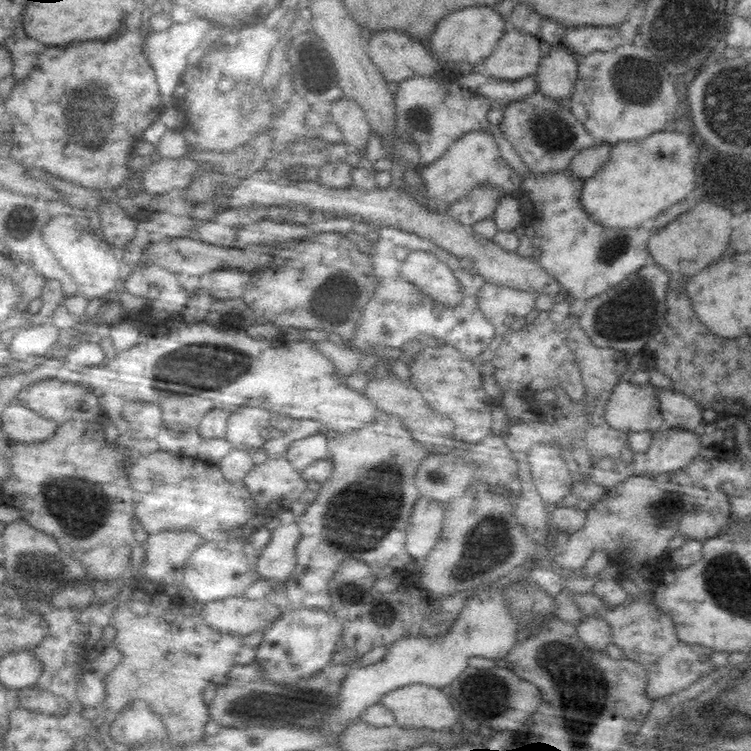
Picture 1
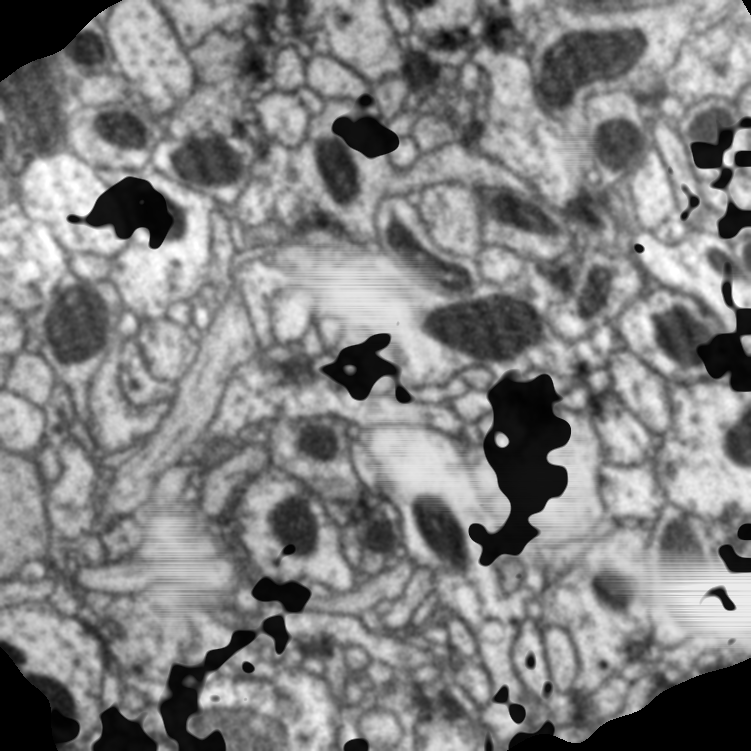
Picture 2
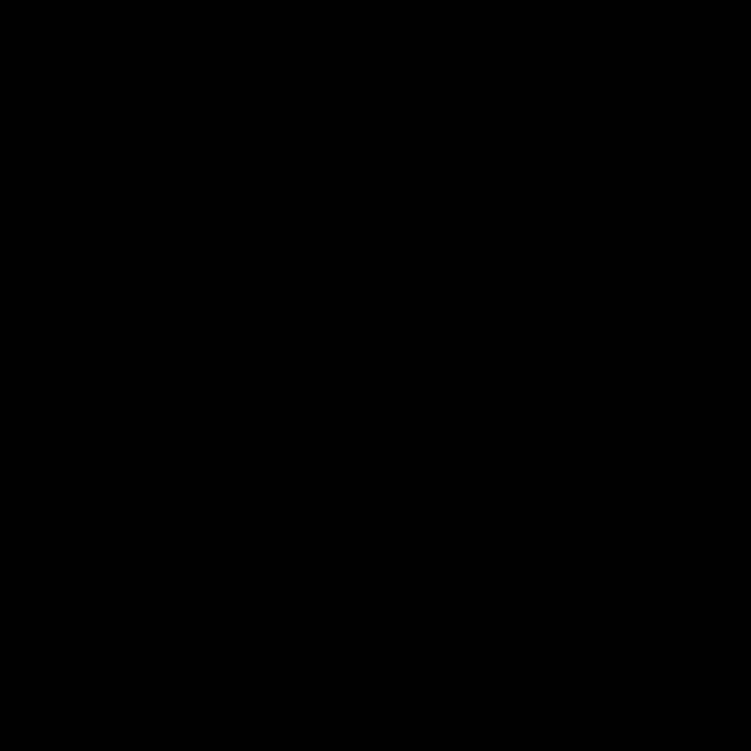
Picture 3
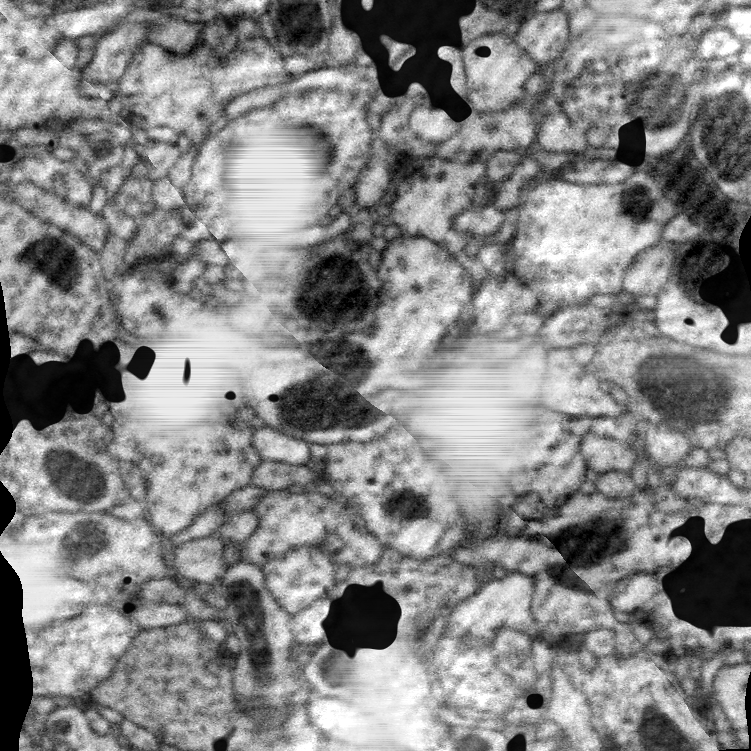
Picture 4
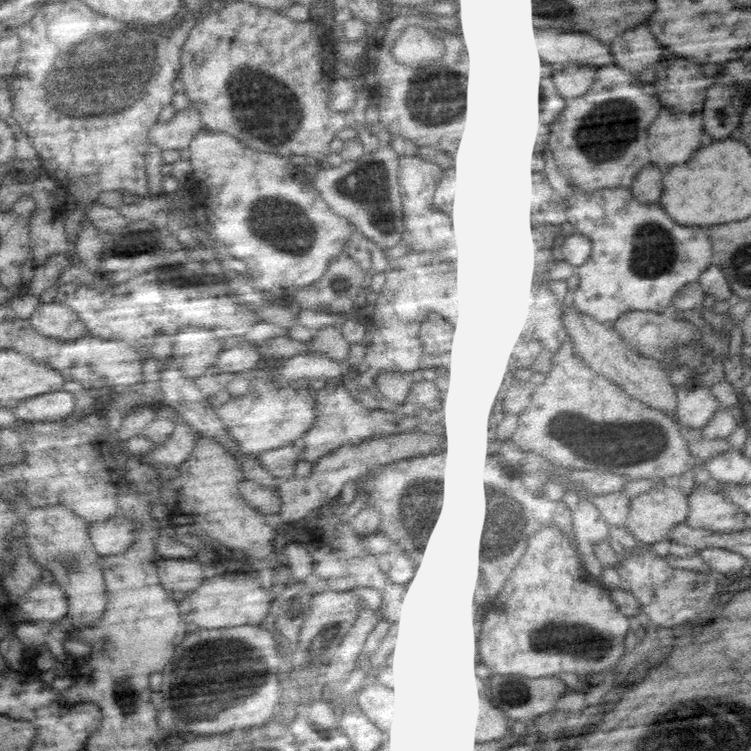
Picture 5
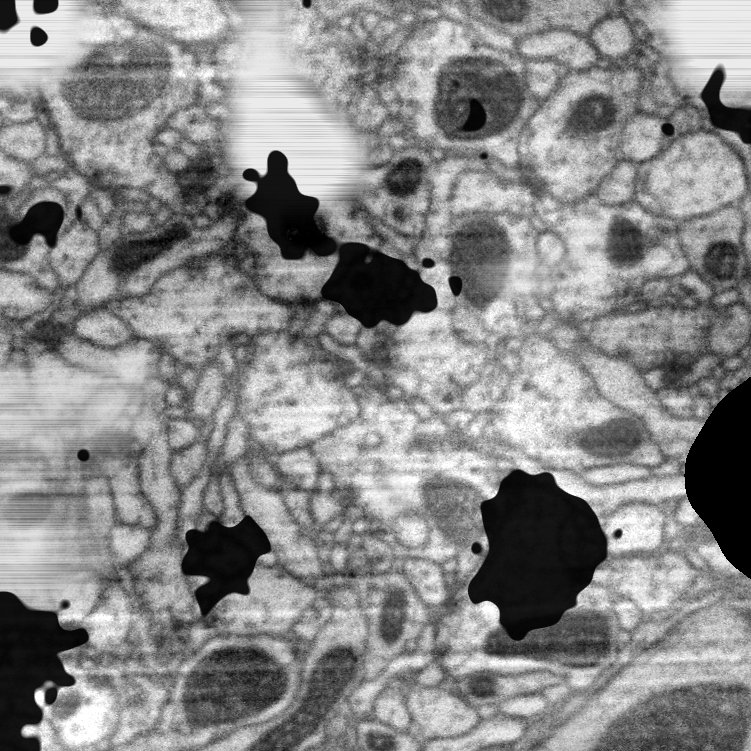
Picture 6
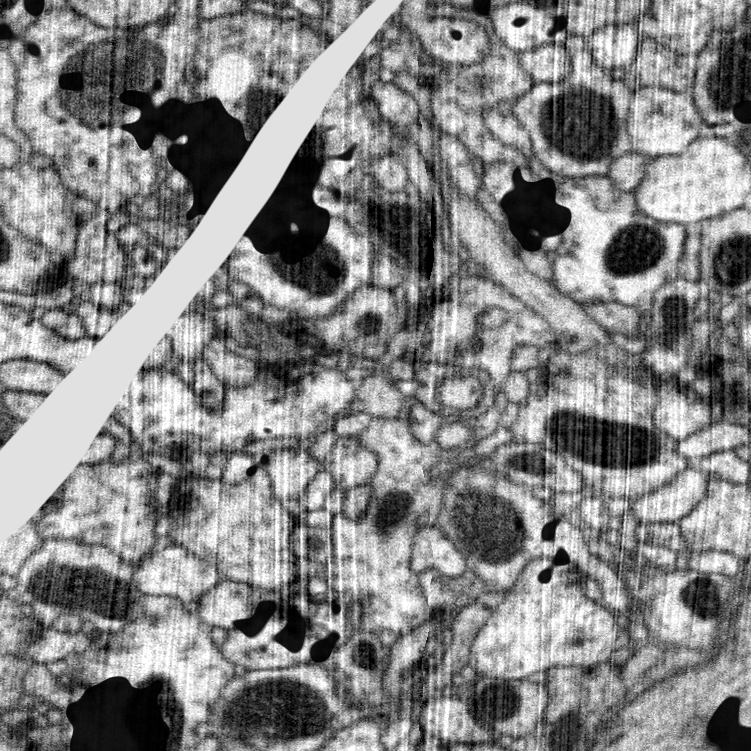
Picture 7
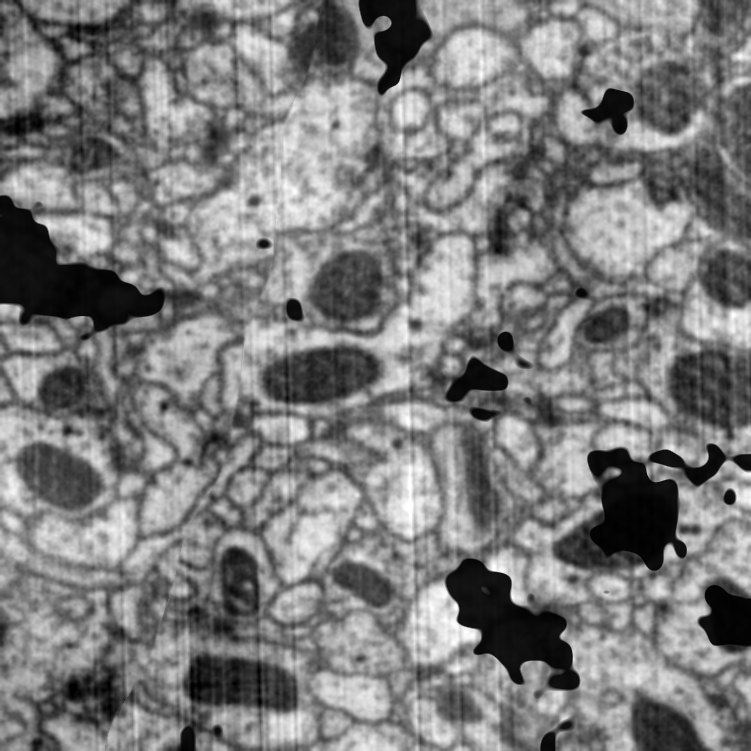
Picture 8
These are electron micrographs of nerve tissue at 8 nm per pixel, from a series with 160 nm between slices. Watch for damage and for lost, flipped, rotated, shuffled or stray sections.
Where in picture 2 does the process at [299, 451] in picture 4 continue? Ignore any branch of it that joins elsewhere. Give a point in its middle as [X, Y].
[471, 406]

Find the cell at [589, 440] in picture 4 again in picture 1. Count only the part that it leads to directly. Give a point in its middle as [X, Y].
[630, 409]

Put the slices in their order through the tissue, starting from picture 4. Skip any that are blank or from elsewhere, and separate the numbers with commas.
4, 8, 1, 2, 7, 5, 6

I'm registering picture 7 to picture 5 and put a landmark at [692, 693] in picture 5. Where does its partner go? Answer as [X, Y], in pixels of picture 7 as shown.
[693, 686]

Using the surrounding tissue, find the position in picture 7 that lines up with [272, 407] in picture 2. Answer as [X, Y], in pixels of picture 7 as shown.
[416, 305]

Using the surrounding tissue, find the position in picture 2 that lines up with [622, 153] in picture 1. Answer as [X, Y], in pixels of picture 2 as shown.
[72, 241]

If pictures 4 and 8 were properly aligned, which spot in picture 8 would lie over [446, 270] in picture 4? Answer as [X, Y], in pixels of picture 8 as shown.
[464, 272]

